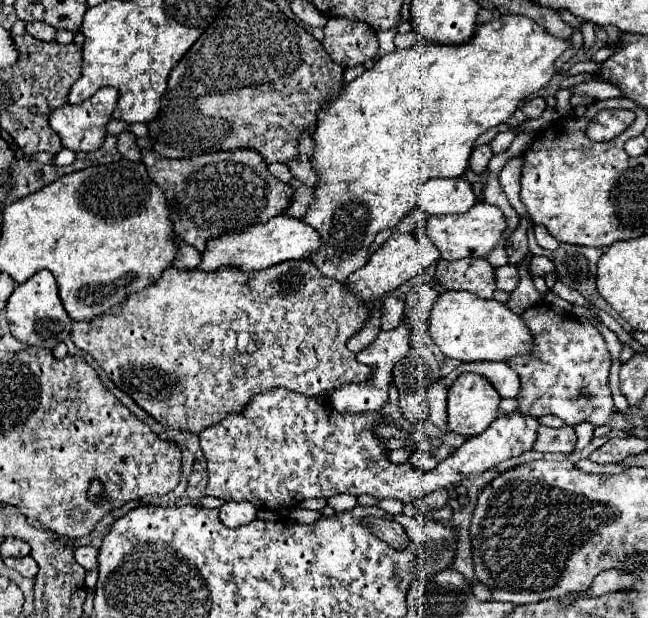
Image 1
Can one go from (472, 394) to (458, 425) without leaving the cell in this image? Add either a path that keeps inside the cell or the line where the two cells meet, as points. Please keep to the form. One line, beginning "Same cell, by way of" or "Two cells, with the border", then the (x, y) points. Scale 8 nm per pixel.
Same cell, by way of (470, 419)

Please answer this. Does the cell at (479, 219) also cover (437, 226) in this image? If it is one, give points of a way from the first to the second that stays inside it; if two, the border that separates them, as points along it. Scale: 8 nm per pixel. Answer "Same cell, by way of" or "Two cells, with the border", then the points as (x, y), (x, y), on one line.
Same cell, by way of (474, 224), (450, 224)

